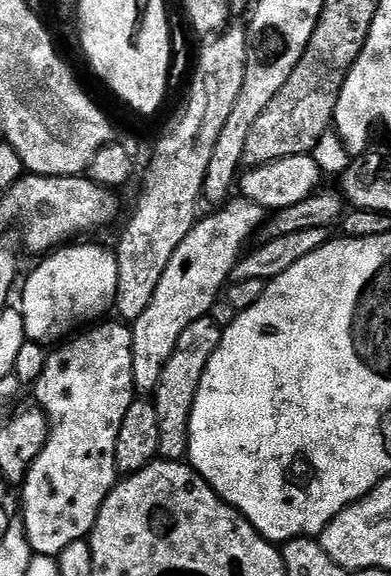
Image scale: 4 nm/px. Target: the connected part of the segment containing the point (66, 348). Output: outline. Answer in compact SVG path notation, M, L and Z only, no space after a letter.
M103 320L82 331L87 333L79 332L74 335L79 337L71 336L65 343L59 344L54 350L59 349L55 353L53 350L47 356L44 375L40 375L40 379L32 387L32 393L39 401L35 402L50 421L50 434L20 486L20 519L26 528L31 554L40 557L57 558L58 553L64 551L64 547L87 540L90 532L94 530L104 499L108 499L120 477L116 467L116 439L120 435L120 423L124 423L124 415L128 415L128 407L132 407L136 399L132 375L134 330L121 320L110 320Z

